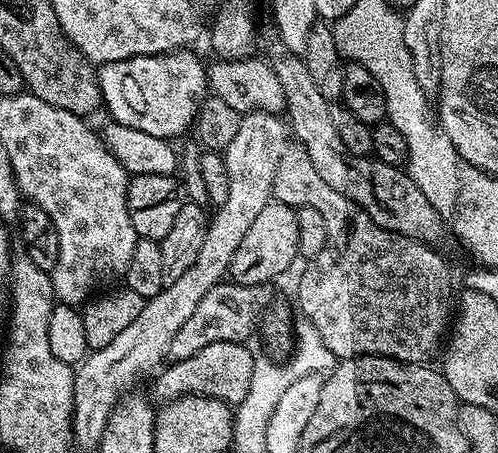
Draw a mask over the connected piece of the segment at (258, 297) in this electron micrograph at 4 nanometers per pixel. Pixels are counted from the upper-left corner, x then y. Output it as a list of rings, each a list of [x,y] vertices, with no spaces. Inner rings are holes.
[[[224,281],[213,285],[201,301],[197,301],[197,309],[185,320],[185,325],[173,333],[173,341],[169,341],[166,358],[170,362],[185,361],[185,357],[193,357],[197,349],[205,349],[205,345],[213,345],[213,341],[233,341],[241,343],[250,340],[251,330],[256,330],[265,308],[272,302],[270,286],[243,287],[239,283]]]

